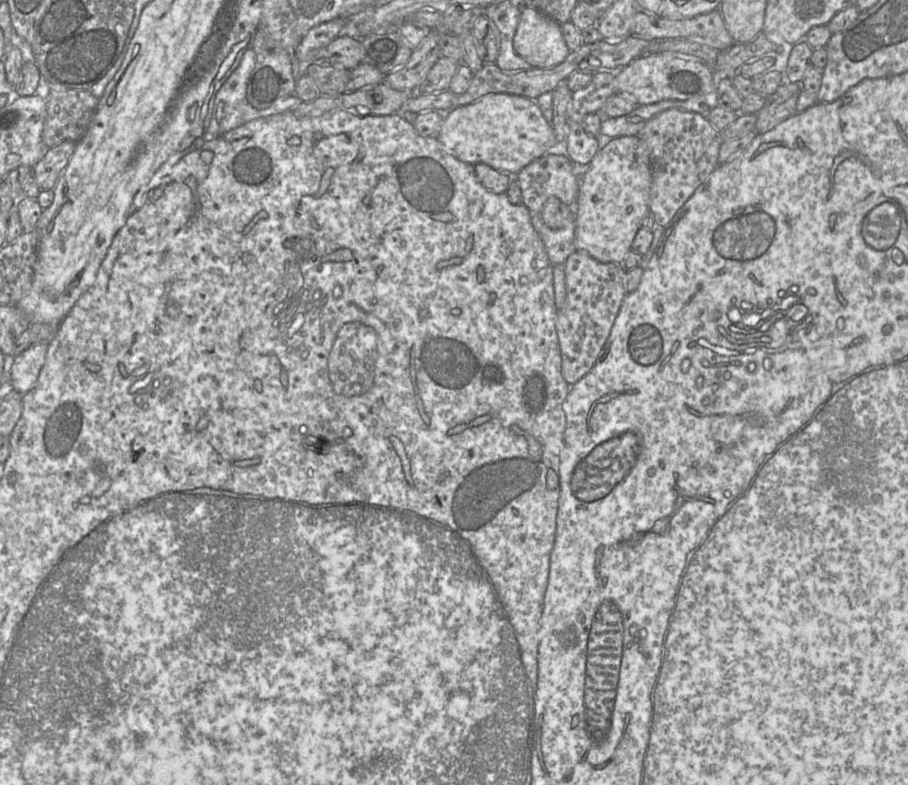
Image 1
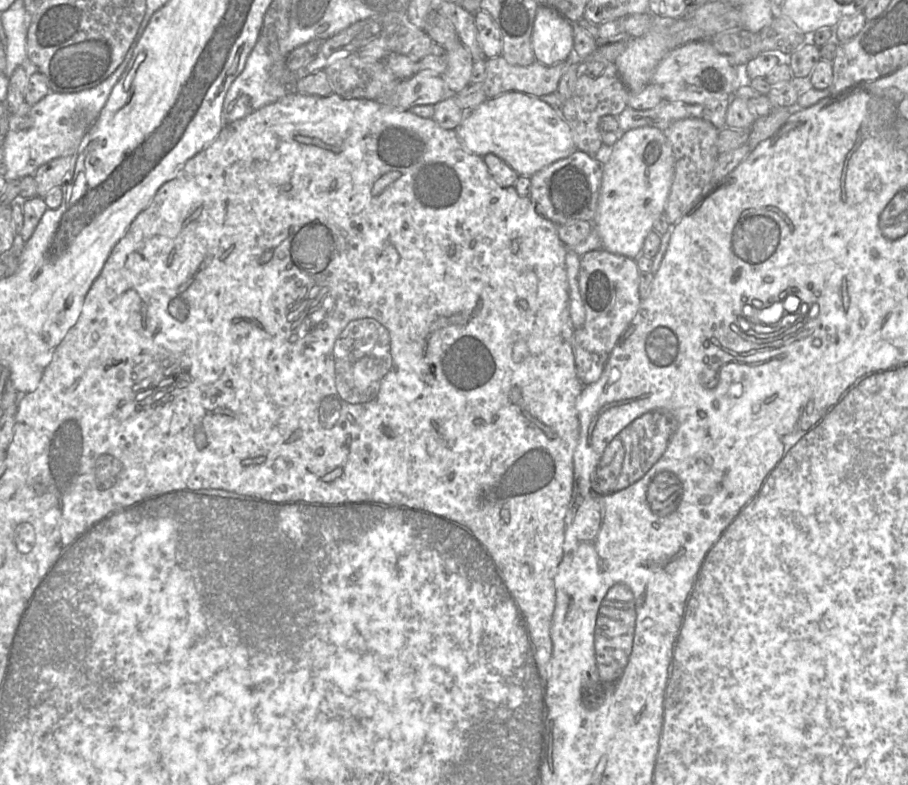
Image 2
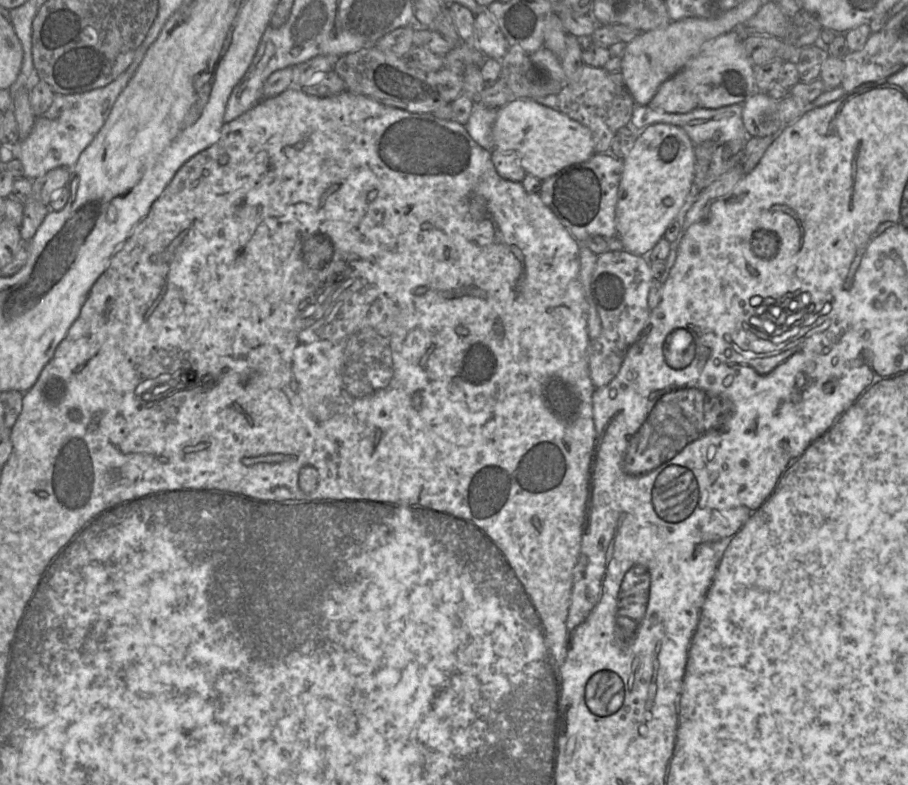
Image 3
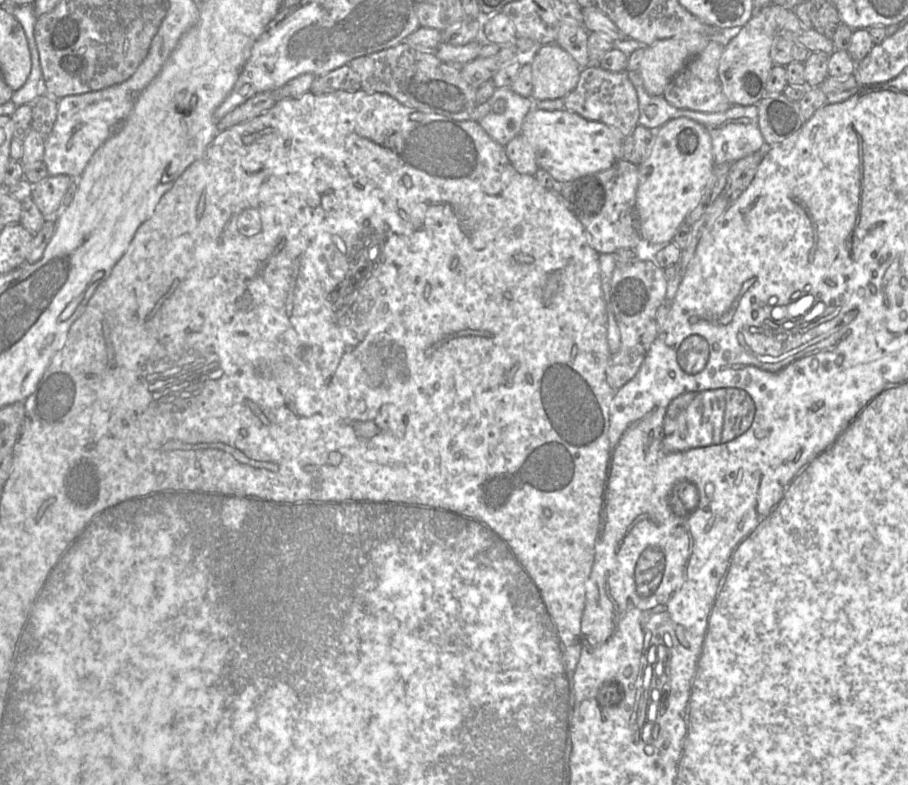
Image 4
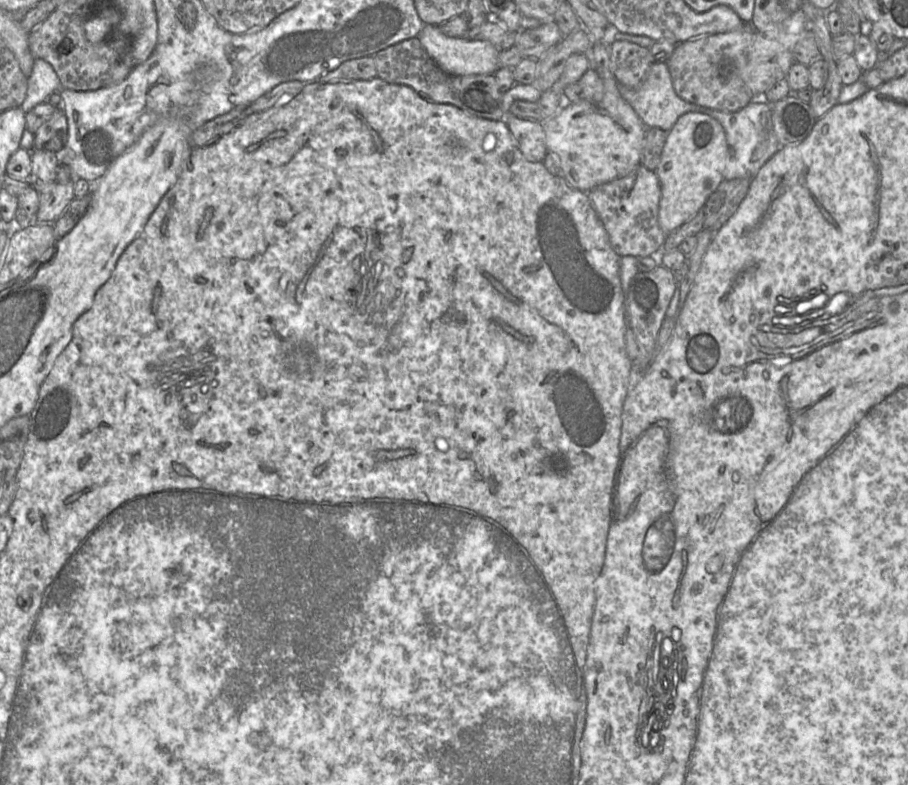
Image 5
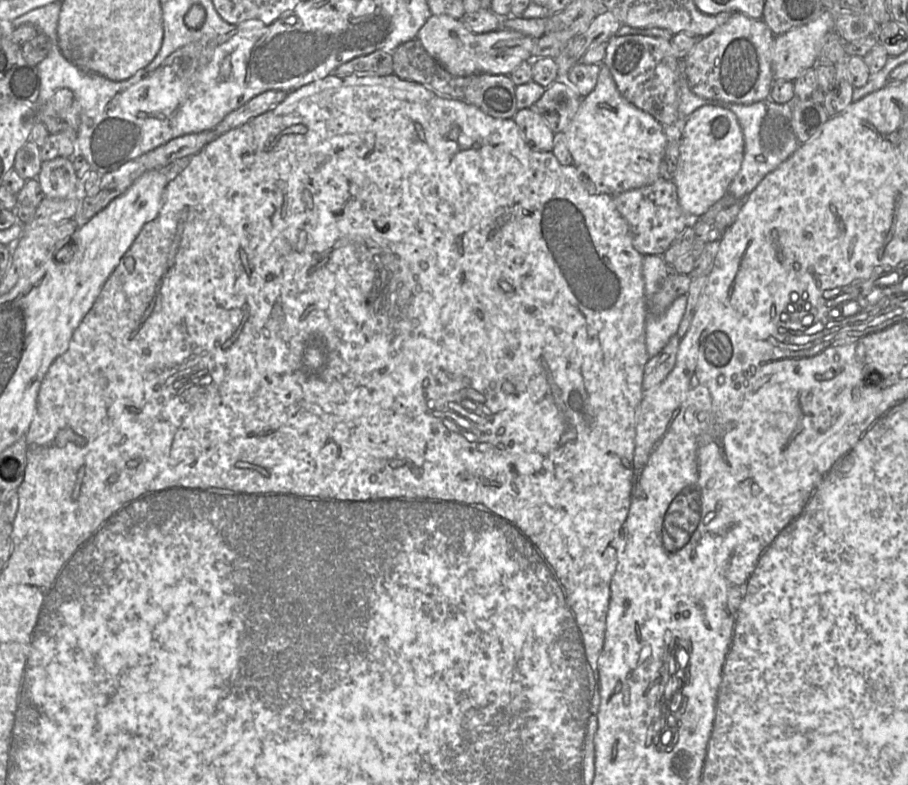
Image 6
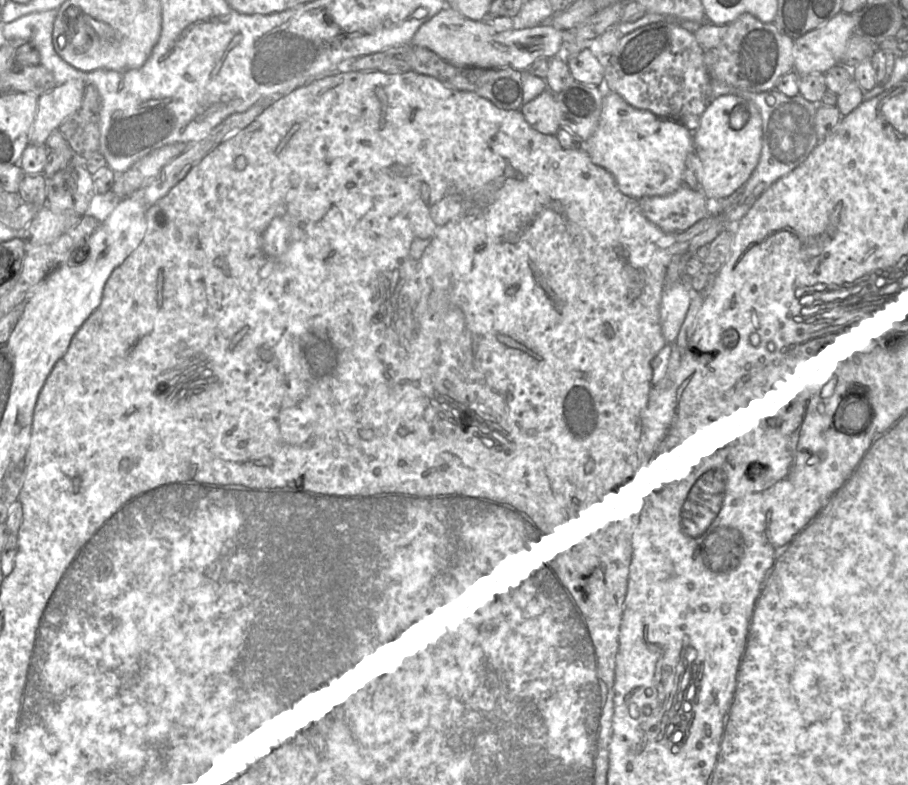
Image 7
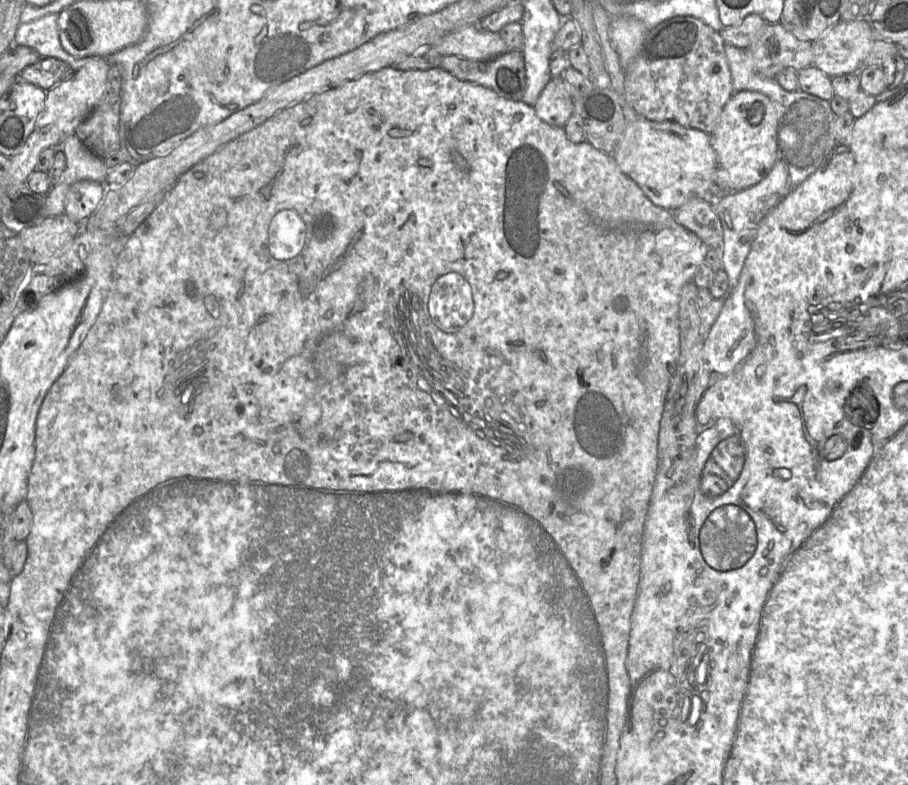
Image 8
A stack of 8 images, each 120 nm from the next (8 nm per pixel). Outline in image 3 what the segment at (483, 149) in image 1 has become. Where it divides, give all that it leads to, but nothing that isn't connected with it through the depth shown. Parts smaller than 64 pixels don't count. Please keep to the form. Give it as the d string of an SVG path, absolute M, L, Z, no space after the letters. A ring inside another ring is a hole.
M531 98L514 99L497 109L492 127L496 149L514 153L528 175L540 180L562 169L588 160L594 153L594 140L588 127Z

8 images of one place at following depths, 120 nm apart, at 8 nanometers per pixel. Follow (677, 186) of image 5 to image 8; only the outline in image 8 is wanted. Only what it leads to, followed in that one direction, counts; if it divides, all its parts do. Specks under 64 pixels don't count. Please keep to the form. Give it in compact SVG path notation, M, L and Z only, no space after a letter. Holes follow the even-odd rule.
M756 91L735 92L723 108L711 134L717 167L714 182L728 193L749 188L760 182L772 169L778 151L777 107L765 94Z

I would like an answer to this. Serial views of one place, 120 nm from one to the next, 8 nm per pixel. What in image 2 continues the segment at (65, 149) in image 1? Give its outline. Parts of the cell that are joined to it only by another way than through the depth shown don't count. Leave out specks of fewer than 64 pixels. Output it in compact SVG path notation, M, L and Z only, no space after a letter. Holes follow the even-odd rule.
M75 155L55 158L40 166L34 174L37 196L44 198L52 190L64 187L75 170Z

